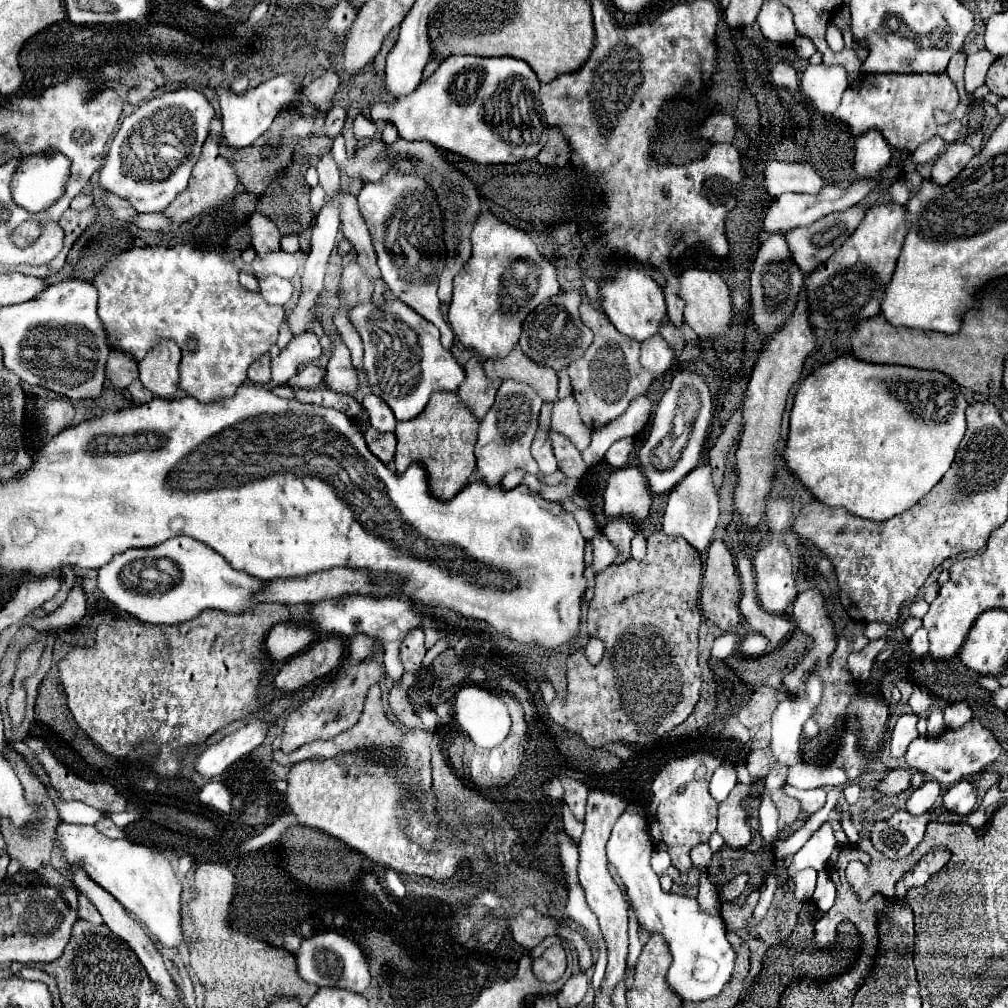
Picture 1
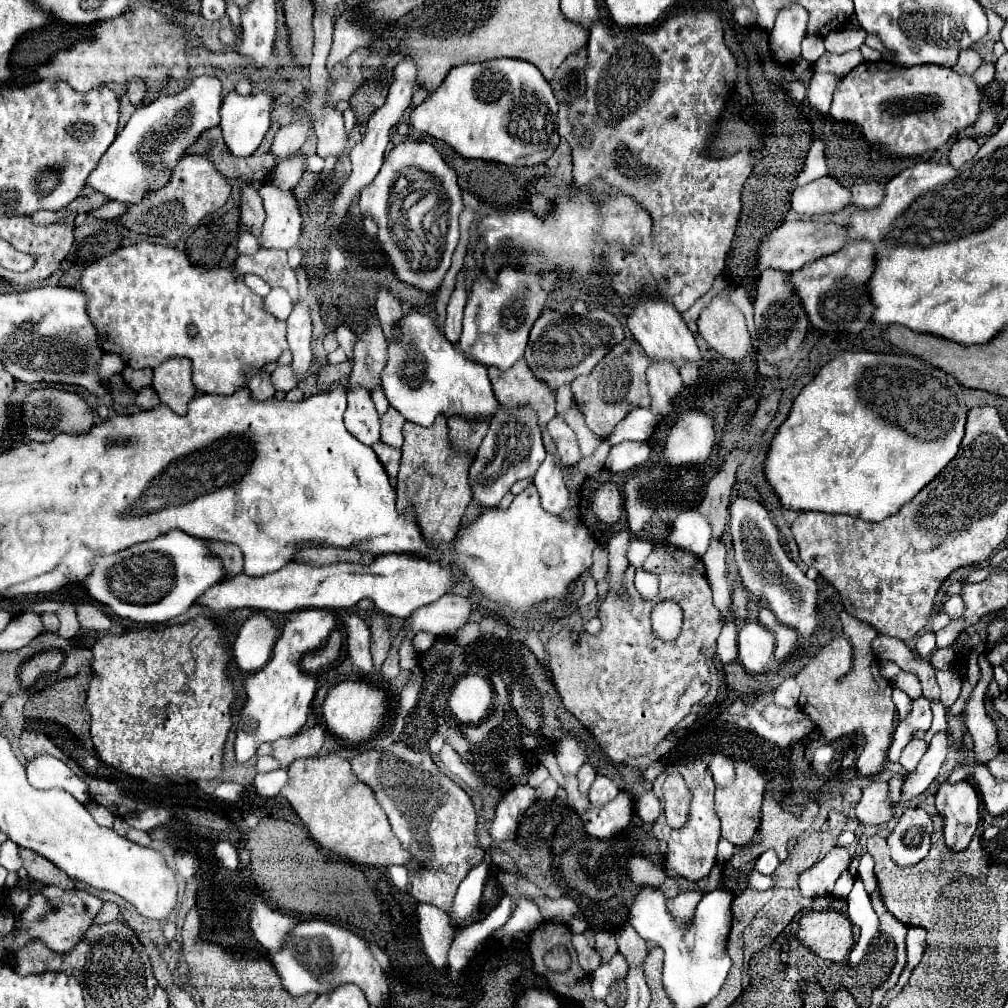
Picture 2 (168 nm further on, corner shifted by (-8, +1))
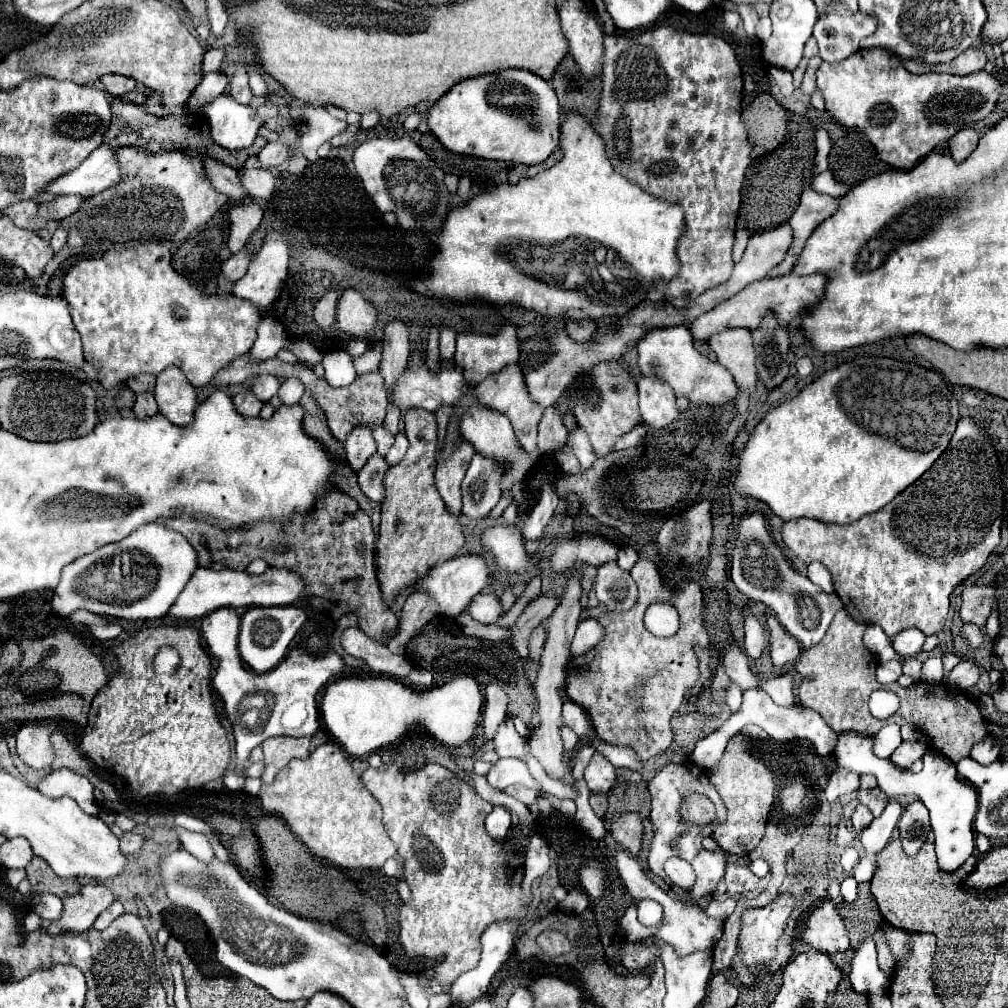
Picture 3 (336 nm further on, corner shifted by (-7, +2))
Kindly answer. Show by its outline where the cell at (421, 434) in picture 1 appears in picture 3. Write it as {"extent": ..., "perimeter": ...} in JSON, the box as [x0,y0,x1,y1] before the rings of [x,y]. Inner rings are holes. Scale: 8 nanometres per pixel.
{"extent":[377,409,465,605],"perimeter":[[[423,409],[405,413],[405,435],[409,449],[405,459],[385,473],[385,499],[381,501],[377,555],[377,581],[383,593],[383,603],[393,605],[397,595],[419,583],[437,563],[453,559],[465,543],[457,517],[453,517],[435,491],[435,451],[437,451],[437,421],[435,415]]]}

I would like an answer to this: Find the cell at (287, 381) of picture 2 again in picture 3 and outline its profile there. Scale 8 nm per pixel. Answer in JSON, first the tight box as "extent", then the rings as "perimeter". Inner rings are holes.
{"extent":[249,375,279,401],"perimeter":[[[259,375],[251,385],[249,385],[251,393],[259,399],[259,401],[269,401],[273,395],[277,395],[279,391],[279,381],[273,375]]]}

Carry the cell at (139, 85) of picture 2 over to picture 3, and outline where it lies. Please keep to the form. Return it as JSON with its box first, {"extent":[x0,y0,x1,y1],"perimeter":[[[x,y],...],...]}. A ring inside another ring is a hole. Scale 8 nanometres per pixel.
{"extent":[101,75,135,97],"perimeter":[[[103,75],[101,83],[103,83],[105,91],[115,97],[123,97],[125,93],[135,89],[135,81],[131,77],[123,77],[123,75]]]}

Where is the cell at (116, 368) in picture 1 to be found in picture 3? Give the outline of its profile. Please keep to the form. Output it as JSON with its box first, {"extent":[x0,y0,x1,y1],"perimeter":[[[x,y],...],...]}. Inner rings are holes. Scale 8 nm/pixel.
{"extent":[127,375,155,393],"perimeter":[[[139,375],[135,379],[129,379],[127,385],[135,393],[153,393],[153,389],[155,389],[155,375]]]}

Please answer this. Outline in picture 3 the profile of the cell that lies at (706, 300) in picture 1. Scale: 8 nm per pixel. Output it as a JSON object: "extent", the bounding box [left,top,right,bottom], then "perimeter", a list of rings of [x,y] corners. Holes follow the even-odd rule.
{"extent":[709,329,757,393],"perimeter":[[[731,329],[713,335],[709,347],[715,351],[717,361],[727,367],[741,391],[755,393],[757,369],[755,369],[755,347],[747,329]]]}

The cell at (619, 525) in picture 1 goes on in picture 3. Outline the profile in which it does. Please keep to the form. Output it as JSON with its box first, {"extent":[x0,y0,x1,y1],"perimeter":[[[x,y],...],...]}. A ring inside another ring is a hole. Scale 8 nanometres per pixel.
{"extent":[595,561,637,611],"perimeter":[[[615,561],[597,569],[595,577],[597,599],[609,611],[627,611],[637,603],[637,585],[631,575],[617,567]]]}

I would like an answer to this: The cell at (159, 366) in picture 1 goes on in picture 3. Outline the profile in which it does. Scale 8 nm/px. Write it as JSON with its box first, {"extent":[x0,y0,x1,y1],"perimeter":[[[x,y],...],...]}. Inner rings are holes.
{"extent":[155,367,197,427],"perimeter":[[[167,367],[167,371],[157,375],[155,399],[159,405],[159,413],[173,425],[185,427],[193,421],[193,413],[197,409],[195,387],[187,383],[179,367]]]}

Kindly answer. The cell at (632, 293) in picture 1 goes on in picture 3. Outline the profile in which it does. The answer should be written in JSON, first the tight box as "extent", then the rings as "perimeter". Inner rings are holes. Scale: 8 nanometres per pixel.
{"extent":[637,327,739,405],"perimeter":[[[671,327],[667,331],[651,331],[637,343],[639,351],[639,369],[643,377],[663,379],[677,397],[687,397],[693,405],[725,405],[733,401],[739,393],[733,375],[719,365],[701,355],[691,339],[687,327]]]}

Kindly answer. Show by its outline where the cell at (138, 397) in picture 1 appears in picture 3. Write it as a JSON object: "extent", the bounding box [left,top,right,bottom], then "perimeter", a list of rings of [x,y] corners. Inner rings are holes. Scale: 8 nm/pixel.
{"extent":[133,393,159,419],"perimeter":[[[141,393],[141,395],[137,395],[135,405],[133,405],[133,411],[135,411],[135,415],[137,415],[139,419],[153,417],[153,415],[159,413],[157,401],[155,401],[155,397],[153,397],[151,393]]]}

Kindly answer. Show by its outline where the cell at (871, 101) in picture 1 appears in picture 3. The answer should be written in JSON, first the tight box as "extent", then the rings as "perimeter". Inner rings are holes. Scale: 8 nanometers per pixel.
{"extent":[817,49,1003,169],"perimeter":[[[859,49],[851,57],[837,63],[821,63],[817,69],[817,87],[823,93],[827,111],[846,128],[859,129],[881,153],[881,159],[895,169],[911,169],[923,157],[927,157],[941,141],[951,139],[955,131],[975,121],[985,119],[999,101],[1003,85],[987,71],[977,71],[971,75],[951,75],[951,73],[909,73],[901,59],[887,49]]]}

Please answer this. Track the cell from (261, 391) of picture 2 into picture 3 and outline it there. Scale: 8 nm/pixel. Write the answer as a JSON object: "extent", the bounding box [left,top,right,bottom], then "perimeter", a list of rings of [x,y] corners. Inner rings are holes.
{"extent":[233,389,263,417],"perimeter":[[[249,389],[237,393],[233,397],[233,405],[243,417],[259,417],[259,411],[263,407],[263,403],[259,399],[255,399],[255,395],[251,395]]]}

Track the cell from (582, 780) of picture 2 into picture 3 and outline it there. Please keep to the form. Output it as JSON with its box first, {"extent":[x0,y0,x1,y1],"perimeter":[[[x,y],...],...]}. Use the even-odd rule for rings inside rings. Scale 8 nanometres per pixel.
{"extent":[573,743,595,779],"perimeter":[[[583,743],[575,751],[575,755],[573,755],[573,775],[575,775],[575,779],[583,777],[583,771],[585,771],[585,767],[587,767],[587,763],[589,763],[593,753],[595,753],[595,749],[591,745],[587,745],[587,743]]]}

